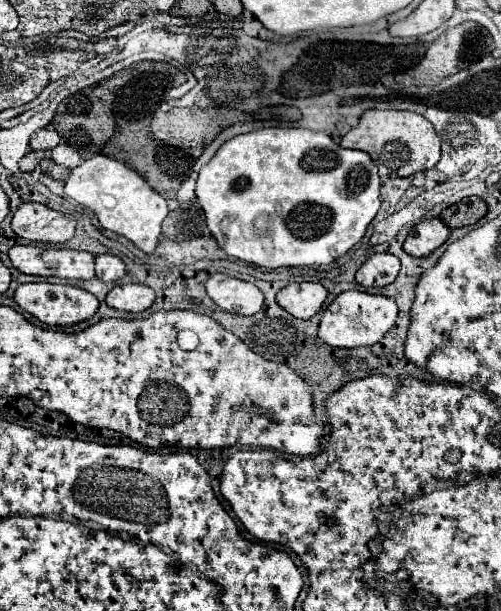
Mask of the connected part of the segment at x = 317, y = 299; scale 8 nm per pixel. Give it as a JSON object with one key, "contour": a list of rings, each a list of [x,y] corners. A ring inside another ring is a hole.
{"contour":[[[291,283],[277,293],[277,303],[297,319],[311,319],[327,299],[327,289],[319,283]]]}

